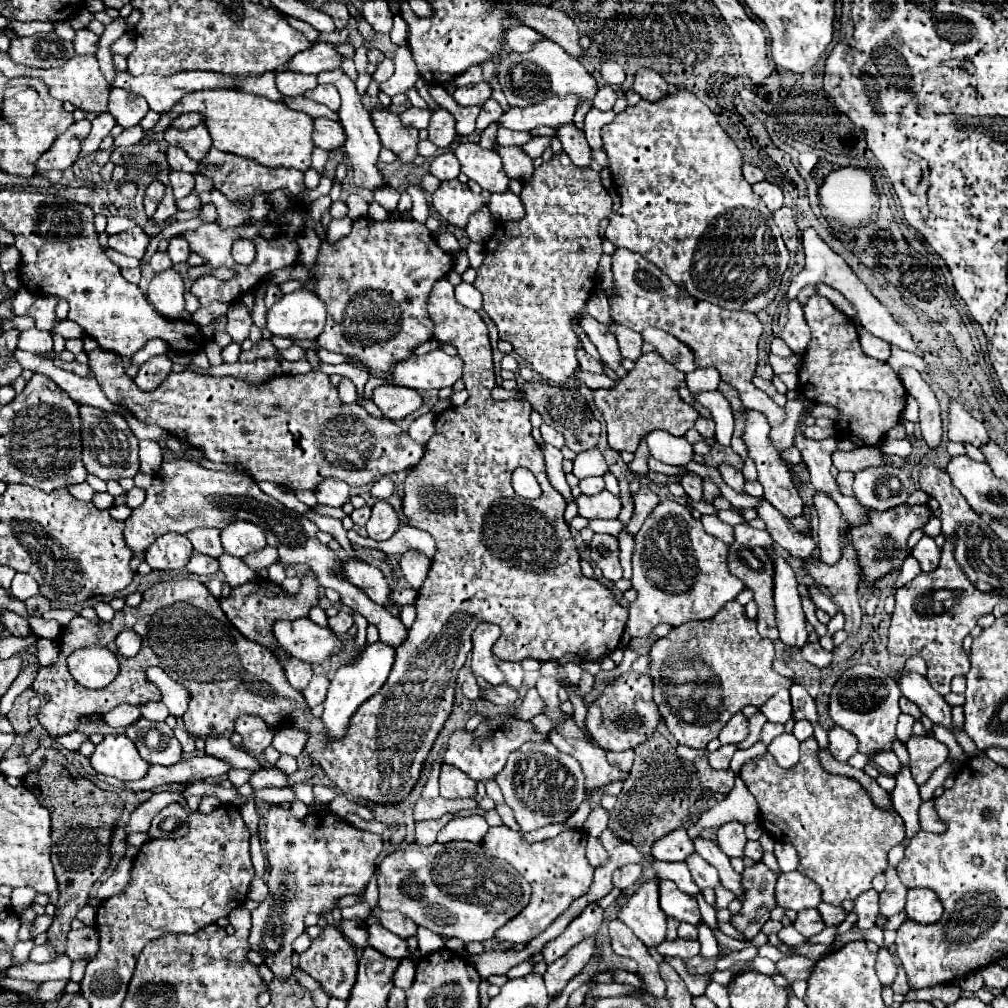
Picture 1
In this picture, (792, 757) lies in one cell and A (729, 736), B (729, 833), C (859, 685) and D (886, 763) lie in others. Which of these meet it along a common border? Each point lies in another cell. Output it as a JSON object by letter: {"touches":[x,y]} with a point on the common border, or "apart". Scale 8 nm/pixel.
{"A":"apart","B":"apart","C":"apart","D":"apart"}

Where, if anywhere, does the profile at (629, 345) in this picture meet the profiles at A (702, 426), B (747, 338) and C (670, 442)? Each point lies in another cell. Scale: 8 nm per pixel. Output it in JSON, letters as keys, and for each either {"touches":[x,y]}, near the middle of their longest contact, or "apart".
{"A":"apart","B":{"touches":[627,327]},"C":"apart"}

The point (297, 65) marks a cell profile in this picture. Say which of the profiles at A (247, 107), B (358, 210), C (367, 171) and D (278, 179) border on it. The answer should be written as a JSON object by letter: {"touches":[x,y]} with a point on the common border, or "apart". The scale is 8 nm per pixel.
{"A":"apart","B":"apart","C":{"touches":[328,69]},"D":"apart"}

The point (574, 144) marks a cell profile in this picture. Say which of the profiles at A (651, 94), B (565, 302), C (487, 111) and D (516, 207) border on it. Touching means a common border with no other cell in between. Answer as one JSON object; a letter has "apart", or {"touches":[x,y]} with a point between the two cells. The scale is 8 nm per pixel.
{"A":"apart","B":{"touches":[572,161]},"C":"apart","D":"apart"}

